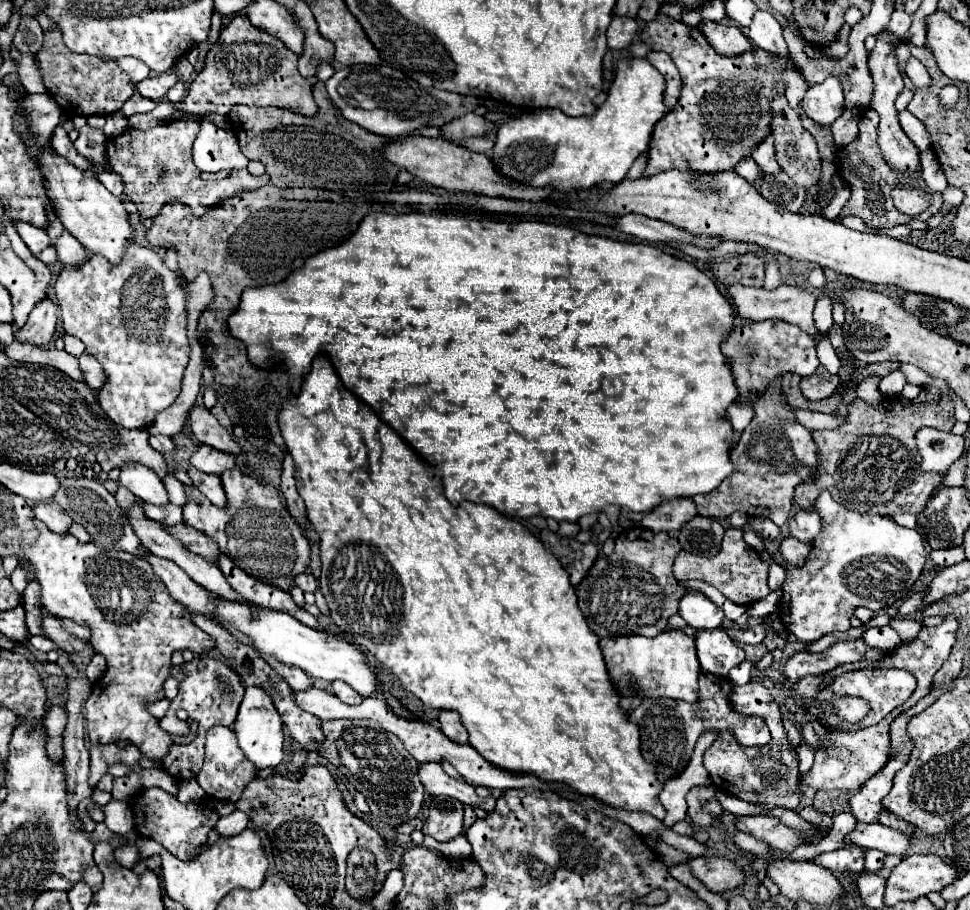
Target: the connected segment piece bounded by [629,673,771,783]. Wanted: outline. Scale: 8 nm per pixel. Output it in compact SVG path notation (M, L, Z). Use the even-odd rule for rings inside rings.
M711 673L699 675L699 701L695 705L687 705L683 701L643 701L635 711L629 713L629 721L639 725L641 731L641 753L643 759L647 757L655 765L657 779L661 783L681 775L681 771L687 767L695 745L699 737L711 729L731 731L731 735L742 746L763 747L771 741L771 733L761 717L753 715L741 715L731 705L731 693L733 683L725 677L715 677Z

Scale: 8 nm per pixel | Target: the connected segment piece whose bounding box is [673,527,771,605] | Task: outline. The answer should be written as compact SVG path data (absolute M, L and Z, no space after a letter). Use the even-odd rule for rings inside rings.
M729 527L725 531L723 547L721 547L721 551L715 557L705 559L705 557L693 555L693 553L681 551L677 555L677 559L675 559L675 565L673 565L673 573L675 573L675 577L679 581L701 579L701 581L717 587L729 601L733 601L737 605L755 603L755 601L763 599L771 591L767 587L767 571L769 571L769 565L763 563L757 557L757 551L743 541L743 531L735 529L735 527Z

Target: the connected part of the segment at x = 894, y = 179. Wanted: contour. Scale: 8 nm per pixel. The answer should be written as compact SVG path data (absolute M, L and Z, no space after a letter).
M865 109L861 119L859 119L859 135L853 143L845 145L839 149L839 177L843 179L843 183L849 185L851 189L851 197L849 201L845 203L843 211L841 211L841 217L845 215L855 215L859 219L865 221L867 227L871 229L885 229L885 227L895 227L895 225L903 225L911 219L918 219L920 221L927 221L929 215L936 214L943 204L943 198L940 193L933 194L931 197L931 203L927 211L923 211L919 215L913 217L909 215L903 215L901 211L895 209L893 205L893 199L891 199L891 187L895 187L897 183L907 185L906 178L908 175L899 175L895 170L892 170L887 163L883 163L883 157L879 153L879 147L877 147L877 141L873 139L873 129L879 121L879 115L873 111L873 109Z

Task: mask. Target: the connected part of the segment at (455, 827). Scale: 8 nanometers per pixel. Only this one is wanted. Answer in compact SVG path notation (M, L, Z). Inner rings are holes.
M435 797L429 807L429 817L422 832L437 838L438 842L448 842L463 831L463 803L453 797ZM433 821L437 823L433 830Z

